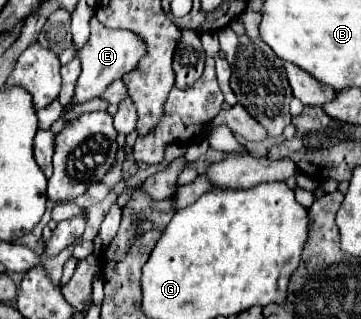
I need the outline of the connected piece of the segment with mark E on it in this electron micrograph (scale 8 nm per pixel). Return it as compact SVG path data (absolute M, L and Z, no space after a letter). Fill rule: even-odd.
M91 17L89 25L91 25L89 43L79 51L83 71L77 81L73 103L95 99L97 95L101 95L101 91L105 91L109 83L113 83L113 79L121 79L125 73L129 73L131 67L135 67L135 63L139 63L141 55L145 55L145 43L141 43L141 39L137 39L137 35L133 35L131 31L107 29L97 21L97 17Z

